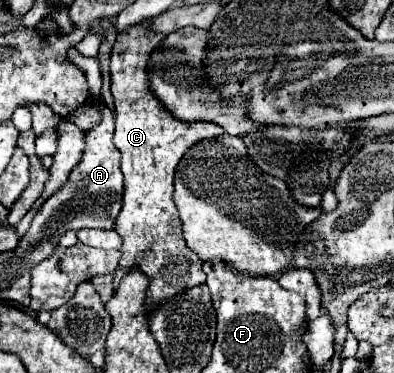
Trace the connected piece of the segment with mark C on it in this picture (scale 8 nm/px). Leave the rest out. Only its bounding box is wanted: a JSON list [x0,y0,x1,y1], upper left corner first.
[110,21,224,307]

